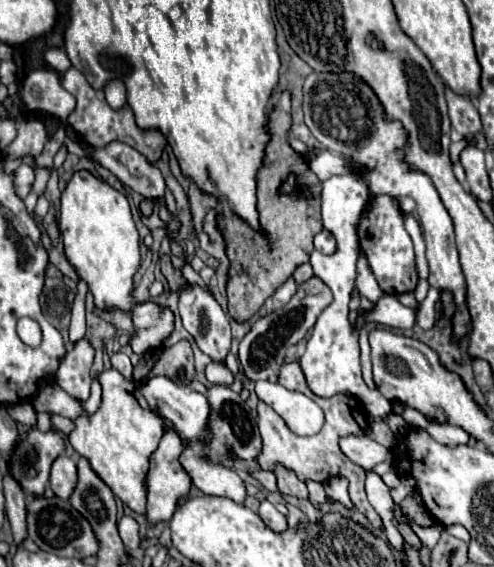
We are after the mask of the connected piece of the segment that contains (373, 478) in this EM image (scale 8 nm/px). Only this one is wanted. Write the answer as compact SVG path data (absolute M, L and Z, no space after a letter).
M374 471L368 473L366 477L366 495L368 495L368 501L370 505L376 509L376 513L380 515L382 519L382 527L388 535L388 541L390 545L396 549L396 551L402 551L402 535L398 533L396 525L394 525L394 519L392 519L392 497L390 497L390 489L384 485L384 481L380 479L380 475L376 475Z

